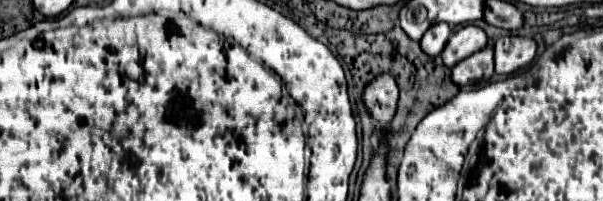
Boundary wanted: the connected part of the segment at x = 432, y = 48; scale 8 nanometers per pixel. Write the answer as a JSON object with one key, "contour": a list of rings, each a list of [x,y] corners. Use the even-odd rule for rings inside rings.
{"contour":[[[438,23],[436,27],[432,27],[432,31],[428,31],[428,35],[424,35],[424,39],[420,41],[424,53],[432,55],[432,57],[440,55],[448,37],[450,37],[450,33],[452,33],[452,29],[446,23]]]}

